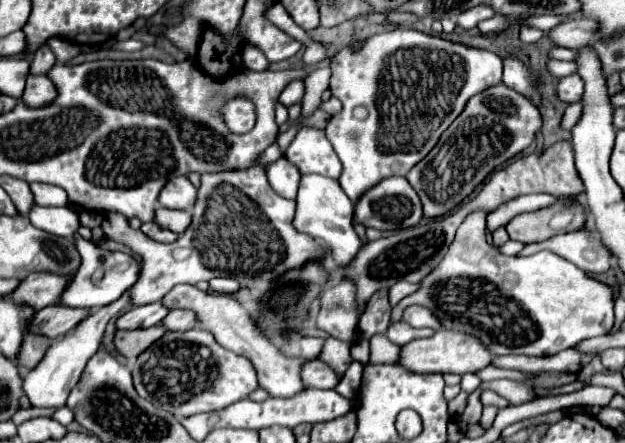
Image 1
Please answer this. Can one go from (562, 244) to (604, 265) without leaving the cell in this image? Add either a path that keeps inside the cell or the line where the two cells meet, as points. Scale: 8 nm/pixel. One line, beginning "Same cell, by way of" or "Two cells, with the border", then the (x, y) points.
Same cell, by way of (579, 260)

